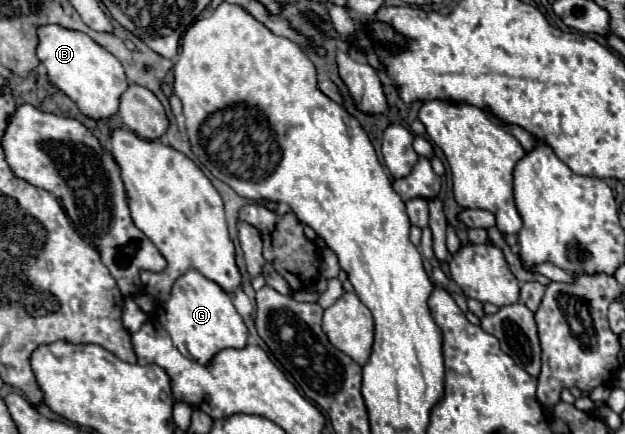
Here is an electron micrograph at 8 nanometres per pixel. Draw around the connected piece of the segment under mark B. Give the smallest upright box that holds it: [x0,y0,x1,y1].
[37,25,129,119]

